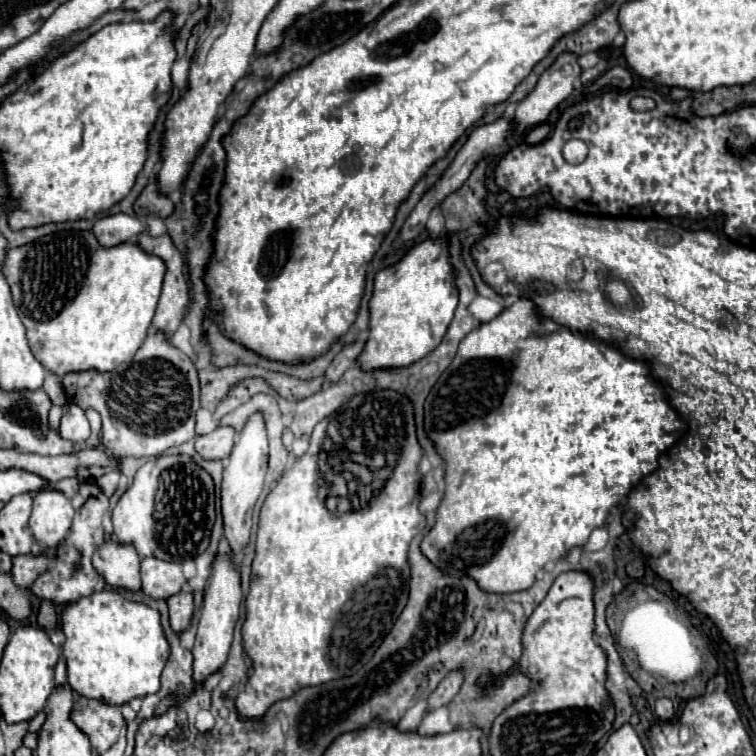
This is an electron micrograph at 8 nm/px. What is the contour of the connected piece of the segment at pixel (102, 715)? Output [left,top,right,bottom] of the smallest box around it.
[71,696,125,754]

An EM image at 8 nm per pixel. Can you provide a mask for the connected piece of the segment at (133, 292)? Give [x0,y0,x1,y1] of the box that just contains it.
[3,232,165,378]

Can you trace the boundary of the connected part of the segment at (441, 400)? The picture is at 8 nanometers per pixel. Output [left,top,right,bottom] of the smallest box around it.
[421,298,685,594]

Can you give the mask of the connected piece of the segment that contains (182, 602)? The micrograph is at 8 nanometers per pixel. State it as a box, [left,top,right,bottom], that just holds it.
[167,590,193,634]

